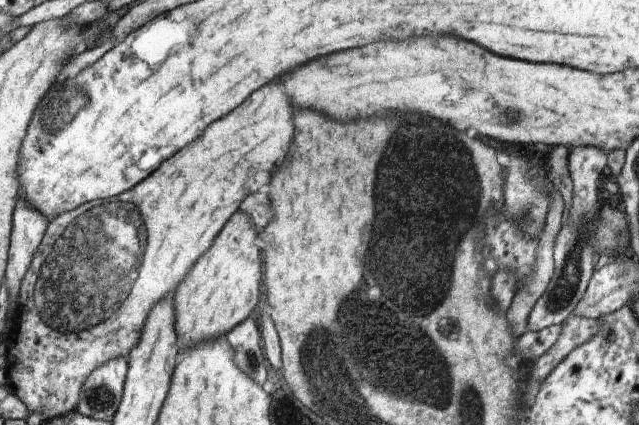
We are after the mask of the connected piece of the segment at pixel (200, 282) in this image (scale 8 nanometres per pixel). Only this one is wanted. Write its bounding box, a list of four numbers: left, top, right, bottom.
[173,212,261,348]

